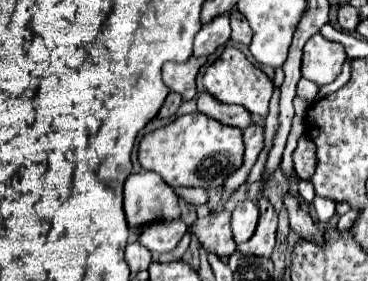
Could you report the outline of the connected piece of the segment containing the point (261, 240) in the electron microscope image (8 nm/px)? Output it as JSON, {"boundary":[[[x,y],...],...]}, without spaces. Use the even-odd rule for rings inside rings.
{"boundary":[[[261,198],[259,202],[261,218],[257,224],[257,230],[251,240],[239,244],[239,252],[245,256],[265,256],[269,258],[275,246],[275,230],[277,230],[277,212],[273,210],[271,202],[267,198]]]}

